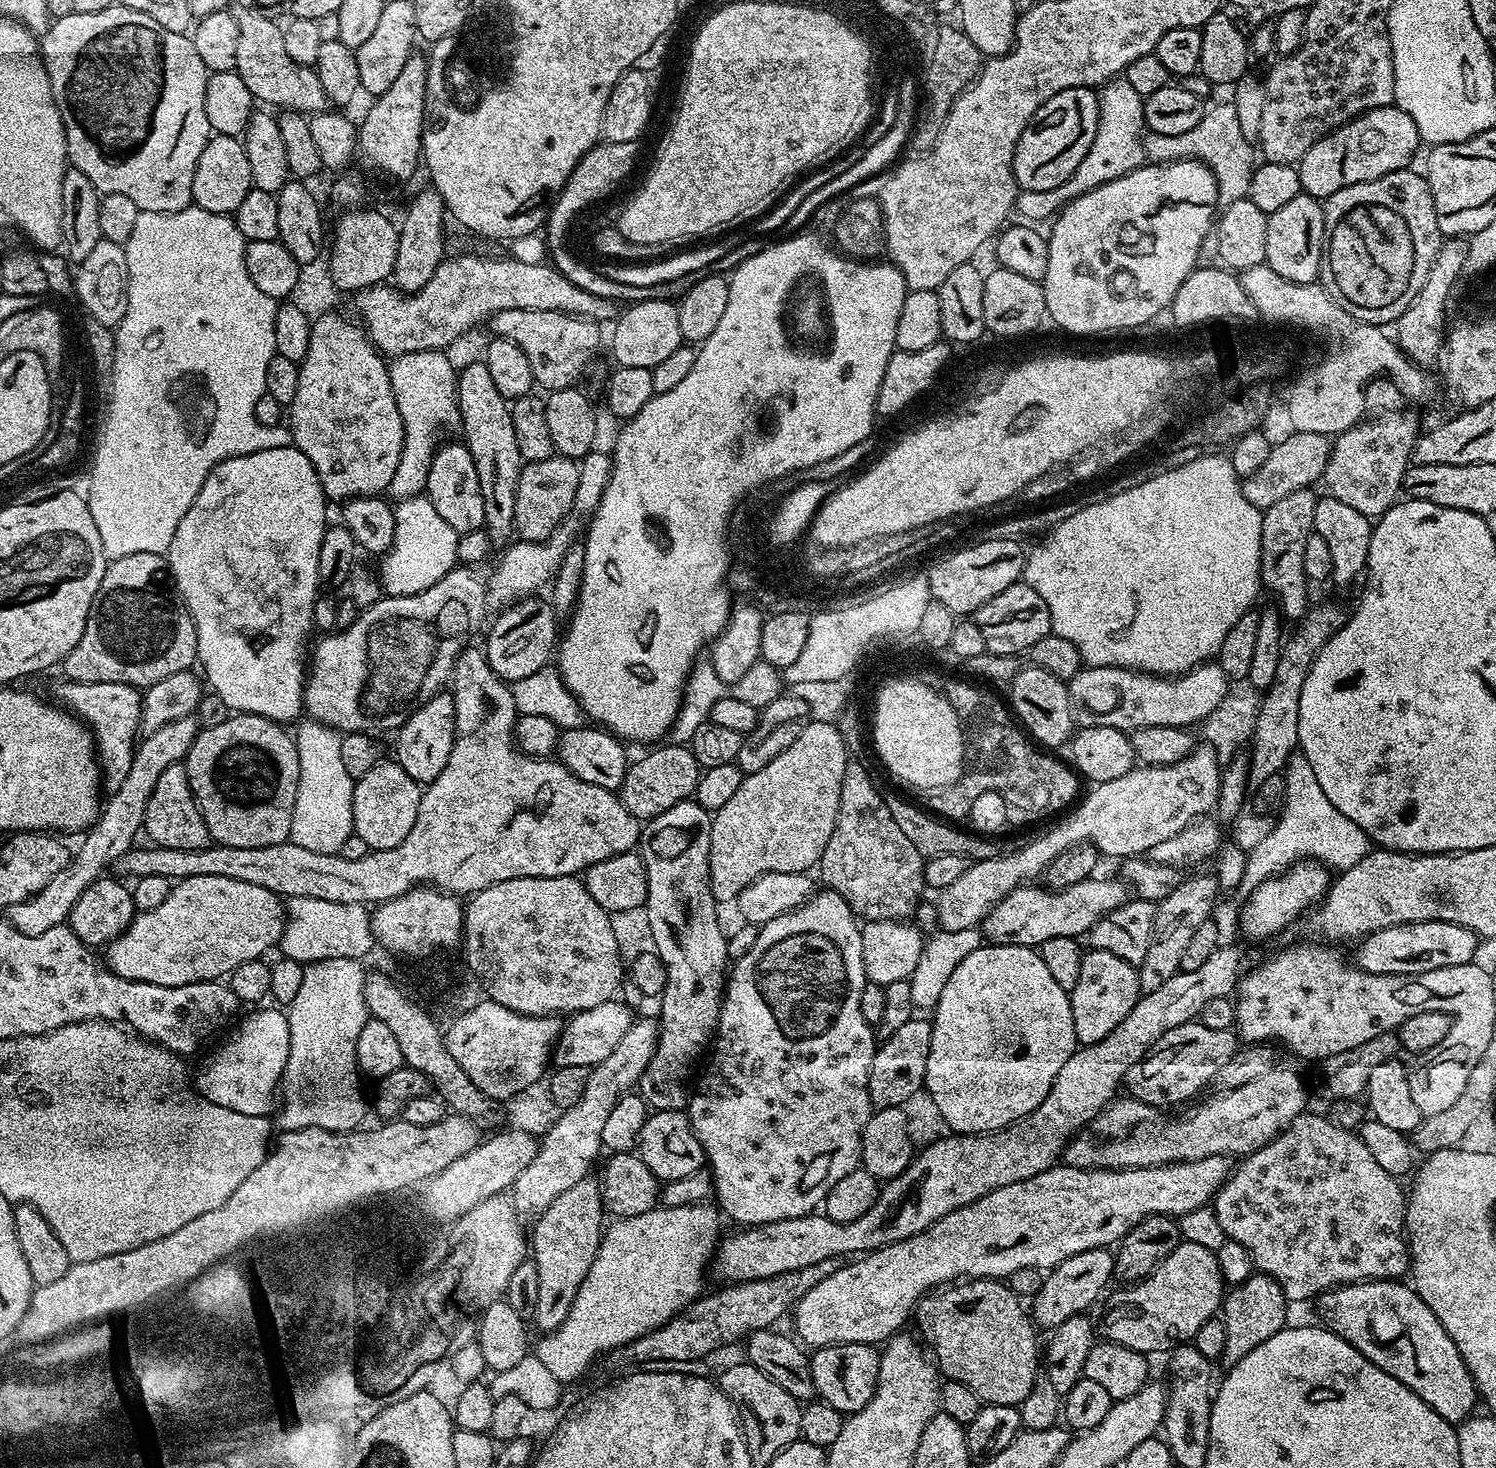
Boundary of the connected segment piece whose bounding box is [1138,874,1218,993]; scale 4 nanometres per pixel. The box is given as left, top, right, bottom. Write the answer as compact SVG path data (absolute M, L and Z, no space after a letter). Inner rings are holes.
M1215 875L1192 876L1189 880L1181 879L1172 892L1164 900L1156 904L1156 927L1158 931L1153 935L1150 946L1146 950L1146 958L1138 966L1140 973L1141 993L1153 992L1174 978L1180 971L1182 953L1186 951L1186 945L1202 922L1206 922L1213 915L1214 907L1217 905L1216 888L1218 881Z

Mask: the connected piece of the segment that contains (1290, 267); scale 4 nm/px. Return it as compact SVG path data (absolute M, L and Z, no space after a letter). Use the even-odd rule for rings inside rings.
M1301 194L1295 196L1286 206L1268 213L1266 226L1266 265L1290 283L1314 284L1321 279L1322 265L1326 260L1326 225L1324 205L1315 196Z

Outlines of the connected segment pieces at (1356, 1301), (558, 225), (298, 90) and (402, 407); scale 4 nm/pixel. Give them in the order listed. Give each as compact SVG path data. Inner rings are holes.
M1399 1279L1394 1280L1364 1280L1360 1284L1342 1284L1338 1288L1333 1288L1331 1292L1324 1293L1319 1297L1320 1316L1329 1332L1338 1334L1354 1350L1358 1350L1374 1366L1386 1370L1398 1382L1406 1385L1411 1392L1418 1394L1420 1398L1440 1415L1444 1420L1449 1420L1454 1426L1469 1419L1473 1415L1472 1407L1478 1404L1478 1393L1476 1384L1472 1380L1468 1367L1466 1366L1462 1354L1458 1354L1458 1346L1446 1334L1442 1322L1422 1302L1422 1298L1417 1294L1416 1289Z
M637 141L630 142L597 142L581 155L580 160L574 166L574 170L568 175L564 189L560 191L554 203L551 205L546 221L546 243L558 244L558 246L569 247L567 232L571 230L572 223L576 220L576 215L583 208L591 206L595 200L600 200L603 196L608 196L612 188L616 188L632 172L632 167L636 164Z
M259 7L235 9L238 22L238 58L234 71L246 82L246 90L261 105L277 104L280 110L291 110L305 114L325 111L330 101L326 90L322 90L322 82L318 82L315 67L294 62L290 54L286 54L286 46L282 46L284 37L281 25L275 19L265 15Z
M427 348L397 356L388 364L394 402L398 402L398 414L402 414L404 423L402 458L398 458L398 470L394 470L394 478L388 484L388 492L396 495L397 501L425 491L431 462L442 444L440 435L461 423L459 398L456 397L458 368L444 355L443 351Z

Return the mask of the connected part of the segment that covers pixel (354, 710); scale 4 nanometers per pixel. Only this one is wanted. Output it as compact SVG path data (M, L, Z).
M457 566L452 571L446 573L434 586L422 590L422 594L410 594L409 596L389 596L376 600L375 603L365 607L360 616L349 628L333 630L319 637L320 641L315 641L314 651L310 656L310 667L306 672L306 683L304 685L304 712L311 719L331 724L333 728L341 733L366 732L369 734L381 734L391 730L399 730L404 723L412 717L412 713L417 712L426 702L430 702L435 696L445 691L446 685L451 681L454 662L458 654L469 643L468 635L476 632L480 628L480 623L484 620L484 615L488 612L488 572L484 566Z

